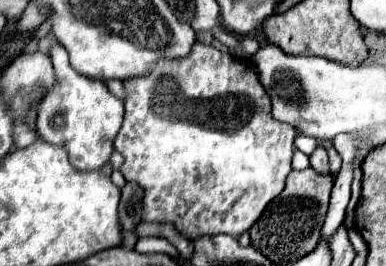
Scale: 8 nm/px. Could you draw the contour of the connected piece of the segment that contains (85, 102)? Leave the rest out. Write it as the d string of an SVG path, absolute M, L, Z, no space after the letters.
M52 43L48 55L54 63L58 83L48 91L48 95L38 105L36 131L44 141L52 145L62 145L68 153L70 163L76 169L80 171L100 169L104 163L110 161L110 155L114 151L112 143L122 127L124 103L118 97L114 97L102 81L76 73L70 67L68 53L60 43Z

